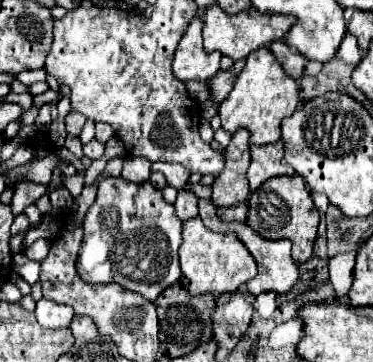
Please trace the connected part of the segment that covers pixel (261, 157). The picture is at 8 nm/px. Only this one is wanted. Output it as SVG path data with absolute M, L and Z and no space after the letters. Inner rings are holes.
M282 140L274 142L274 144L266 144L266 146L250 146L252 152L252 162L248 168L248 180L250 180L250 190L254 192L262 182L266 182L268 178L274 176L292 176L296 174L294 168L290 168L290 164L284 162L284 146Z

